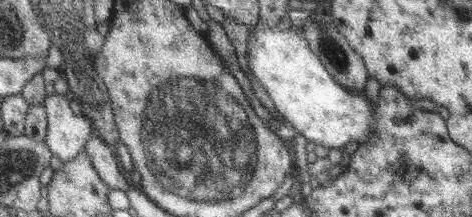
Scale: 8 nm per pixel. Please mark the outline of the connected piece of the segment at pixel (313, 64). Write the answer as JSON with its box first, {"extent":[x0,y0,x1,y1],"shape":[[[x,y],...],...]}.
{"extent":[247,22,373,150],"shape":[[[262,22],[255,25],[248,39],[247,60],[253,78],[267,91],[283,120],[287,120],[286,122],[289,122],[297,133],[303,135],[307,141],[329,150],[343,149],[349,142],[355,142],[355,140],[363,142],[369,136],[373,106],[369,104],[367,98],[361,98],[361,94],[345,89],[331,73],[327,72],[324,62],[319,60],[317,53],[312,51],[303,31],[293,30],[293,26],[289,30],[281,30],[279,25],[269,27],[267,23]]]}

